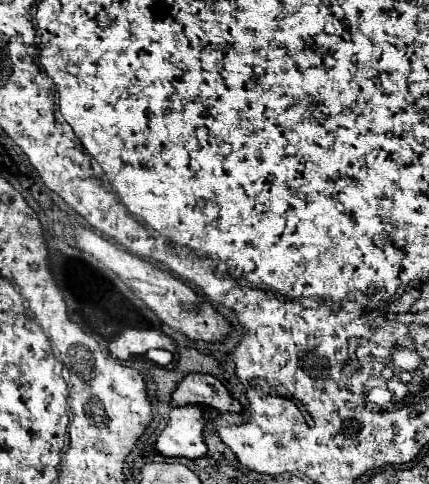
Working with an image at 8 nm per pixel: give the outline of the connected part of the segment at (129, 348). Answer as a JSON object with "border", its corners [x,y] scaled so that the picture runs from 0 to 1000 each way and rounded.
{"border":[[[289,682],[270,702],[256,707],[256,727],[275,744],[308,744],[340,731],[350,719],[392,723],[410,731],[410,707],[373,682]]]}

